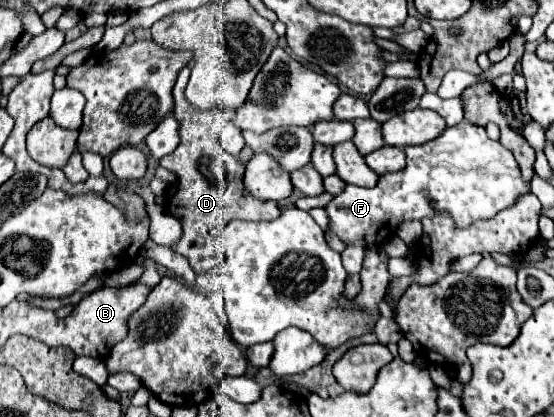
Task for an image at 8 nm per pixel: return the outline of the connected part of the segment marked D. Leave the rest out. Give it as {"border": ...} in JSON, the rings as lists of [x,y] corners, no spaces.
{"border":[[[186,66],[186,68],[182,68],[178,72],[178,80],[174,84],[174,114],[178,116],[178,122],[182,122],[180,144],[178,144],[178,148],[172,154],[160,158],[160,166],[164,166],[164,168],[168,168],[168,170],[178,174],[178,180],[174,184],[170,184],[170,188],[166,190],[164,210],[182,222],[184,234],[178,240],[174,250],[178,254],[186,256],[190,260],[190,266],[196,272],[193,289],[206,297],[211,297],[212,286],[210,286],[208,272],[224,260],[224,256],[222,256],[224,252],[222,252],[222,244],[220,244],[220,234],[222,234],[224,226],[230,220],[274,220],[274,218],[280,216],[280,208],[278,208],[276,202],[262,202],[262,200],[250,196],[250,192],[244,188],[244,170],[246,170],[244,164],[238,158],[230,156],[226,150],[222,150],[220,142],[218,142],[218,132],[224,126],[226,128],[226,124],[230,120],[234,120],[234,110],[228,108],[228,106],[216,106],[212,110],[198,110],[198,108],[190,106],[188,100],[184,98],[184,90],[186,90],[188,78],[190,78],[190,68]]]}

